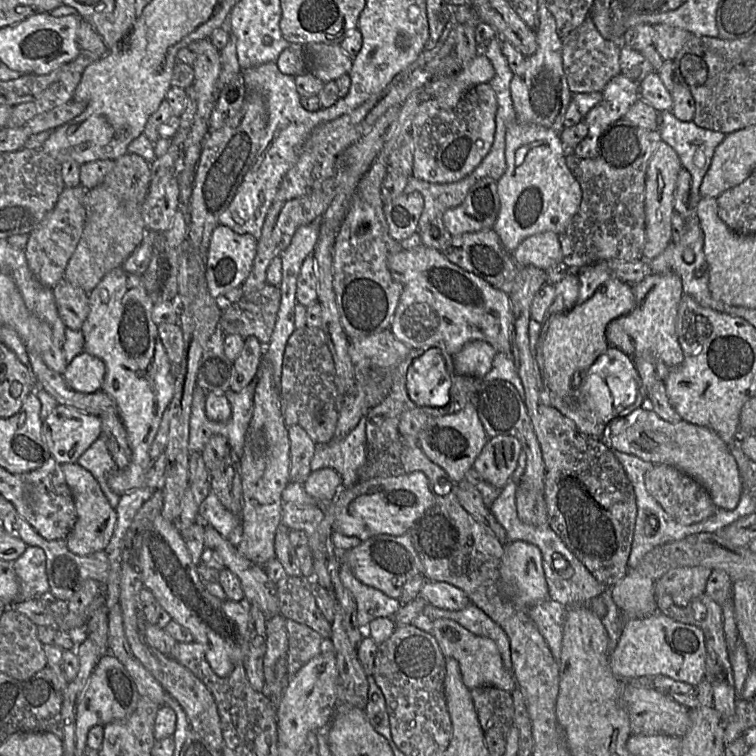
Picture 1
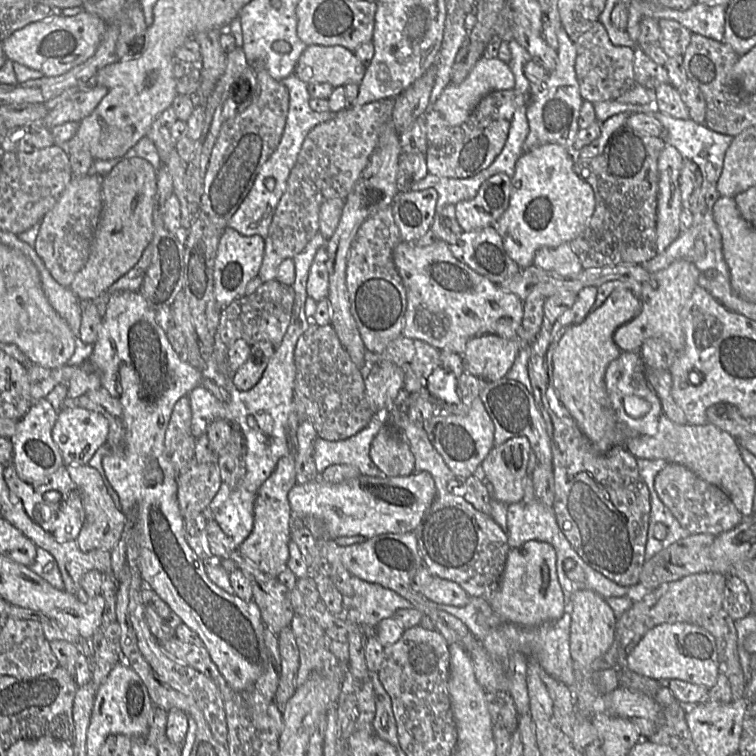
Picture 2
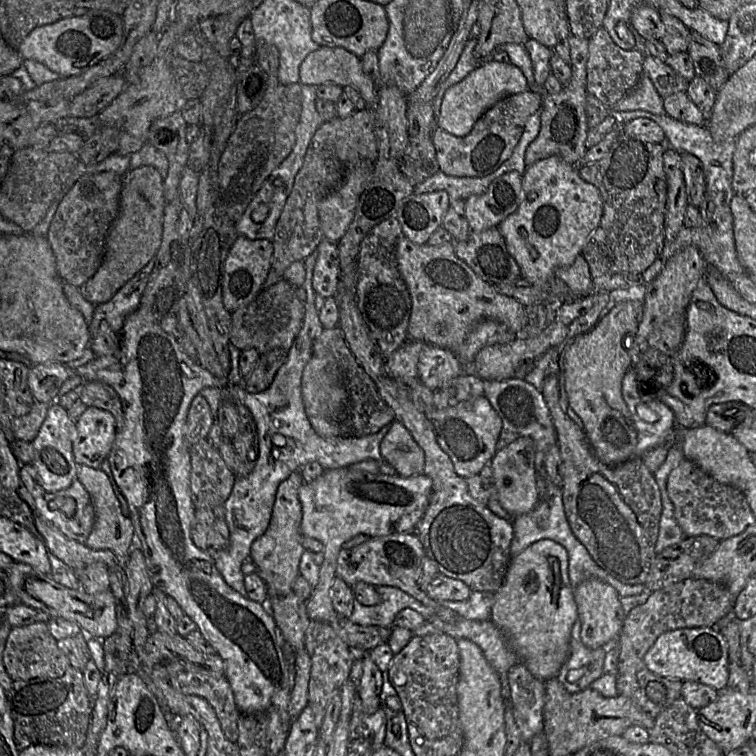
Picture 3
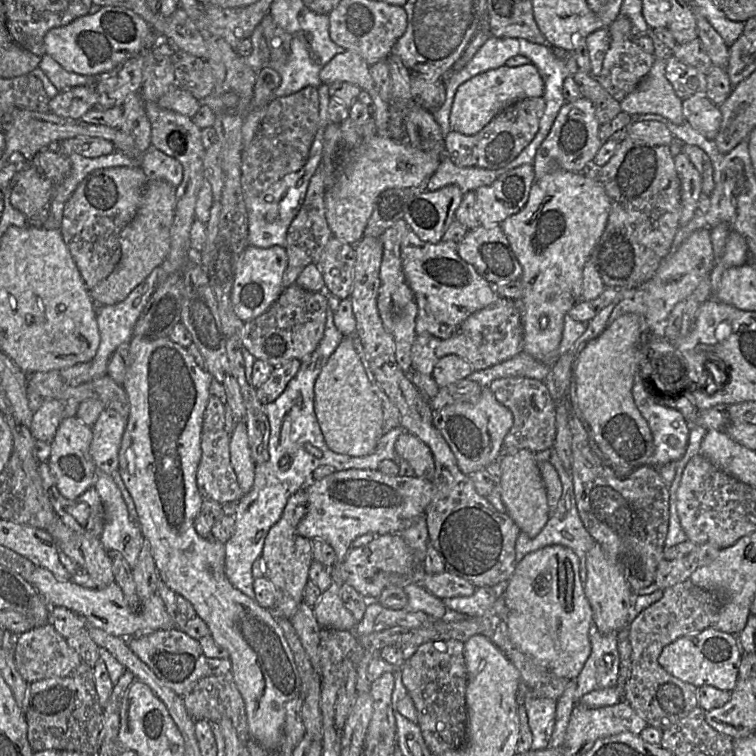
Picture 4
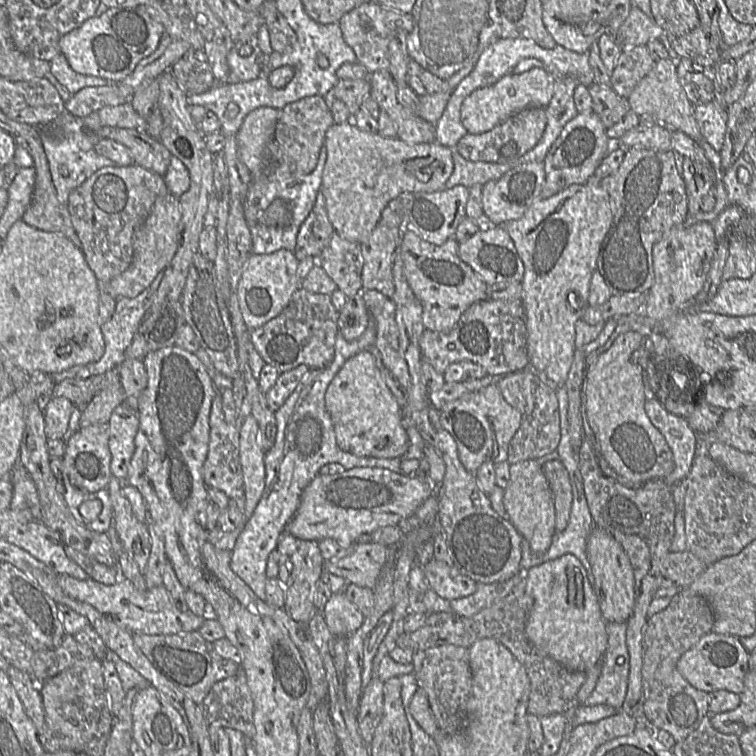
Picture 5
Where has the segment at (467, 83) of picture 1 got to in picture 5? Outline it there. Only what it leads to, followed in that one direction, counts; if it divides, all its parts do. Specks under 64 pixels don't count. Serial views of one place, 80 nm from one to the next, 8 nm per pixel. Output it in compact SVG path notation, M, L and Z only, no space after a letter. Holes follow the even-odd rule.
M544 68L507 74L495 84L479 88L465 98L461 106L462 123L469 133L481 134L525 108L546 108L553 97L556 82L557 79Z

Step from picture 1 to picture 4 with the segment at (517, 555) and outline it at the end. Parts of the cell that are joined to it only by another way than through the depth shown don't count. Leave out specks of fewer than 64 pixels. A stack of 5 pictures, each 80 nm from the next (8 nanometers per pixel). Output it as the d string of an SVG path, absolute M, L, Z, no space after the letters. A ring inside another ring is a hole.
M549 545L527 554L516 564L503 593L509 610L507 625L515 647L560 678L578 675L591 654L591 631L596 630L591 606L585 596L580 561L569 548Z

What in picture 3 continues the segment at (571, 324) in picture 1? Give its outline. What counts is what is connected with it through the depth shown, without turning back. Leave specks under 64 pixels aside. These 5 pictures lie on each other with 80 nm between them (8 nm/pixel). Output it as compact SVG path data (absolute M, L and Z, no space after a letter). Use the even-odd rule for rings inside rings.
M623 301L617 303L598 323L577 339L570 341L559 356L559 381L561 405L568 414L573 409L583 423L585 438L596 457L607 465L619 465L638 457L638 434L631 413L622 396L622 380L626 372L634 366L634 356L624 346L625 338L633 338L643 314L643 303Z

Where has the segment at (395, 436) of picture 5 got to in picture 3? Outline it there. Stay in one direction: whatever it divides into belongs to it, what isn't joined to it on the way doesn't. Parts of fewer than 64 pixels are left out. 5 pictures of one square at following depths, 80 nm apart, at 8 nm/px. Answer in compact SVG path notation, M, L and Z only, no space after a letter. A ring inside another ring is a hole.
M323 329L314 340L313 357L302 376L302 397L306 414L316 433L329 440L359 438L374 434L394 420L372 379L352 354L342 330Z

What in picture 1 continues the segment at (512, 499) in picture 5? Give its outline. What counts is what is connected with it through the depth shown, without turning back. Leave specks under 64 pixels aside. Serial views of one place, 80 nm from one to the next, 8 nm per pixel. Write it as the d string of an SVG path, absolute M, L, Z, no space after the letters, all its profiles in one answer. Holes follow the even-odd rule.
M513 436L489 438L473 468L485 481L502 489L511 481L522 451L521 442Z

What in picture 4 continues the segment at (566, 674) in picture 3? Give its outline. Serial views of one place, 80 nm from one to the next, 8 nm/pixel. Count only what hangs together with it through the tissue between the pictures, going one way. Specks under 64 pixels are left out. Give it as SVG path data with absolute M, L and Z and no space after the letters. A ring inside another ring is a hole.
M597 629L591 631L591 654L578 675L569 679L563 695L557 701L556 722L549 747L562 748L566 730L574 707L580 699L596 689L616 688L620 670L618 650L618 633L600 633Z

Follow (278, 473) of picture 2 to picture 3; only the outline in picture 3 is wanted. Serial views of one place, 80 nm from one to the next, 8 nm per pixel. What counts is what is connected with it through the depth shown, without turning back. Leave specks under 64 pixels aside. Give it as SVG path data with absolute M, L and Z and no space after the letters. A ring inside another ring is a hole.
M292 472L283 480L276 492L271 520L266 531L251 545L249 560L252 561L272 594L286 595L292 592L292 583L300 575L299 564L303 553L303 535L300 531L302 505L298 491L304 484L299 472Z

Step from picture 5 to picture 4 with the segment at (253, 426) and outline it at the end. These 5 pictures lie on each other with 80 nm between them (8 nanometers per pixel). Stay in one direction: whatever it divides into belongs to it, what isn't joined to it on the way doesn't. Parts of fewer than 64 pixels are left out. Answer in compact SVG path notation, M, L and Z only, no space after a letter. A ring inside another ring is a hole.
M245 421L236 424L231 432L230 461L242 495L246 494L253 486L256 464L251 456Z

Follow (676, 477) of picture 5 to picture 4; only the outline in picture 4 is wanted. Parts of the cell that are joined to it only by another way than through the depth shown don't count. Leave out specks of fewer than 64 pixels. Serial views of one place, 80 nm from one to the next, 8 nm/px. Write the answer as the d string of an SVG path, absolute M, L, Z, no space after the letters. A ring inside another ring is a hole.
M639 376L635 377L632 395L653 436L654 453L651 466L658 471L659 467L681 459L690 433L690 425L683 415L660 404Z

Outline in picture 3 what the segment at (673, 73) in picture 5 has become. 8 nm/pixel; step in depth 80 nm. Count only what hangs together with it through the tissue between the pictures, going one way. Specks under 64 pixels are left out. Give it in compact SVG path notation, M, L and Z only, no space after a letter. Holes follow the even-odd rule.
M642 75L636 87L611 108L620 112L643 110L656 115L666 114L663 98L657 92L651 80L644 75Z

